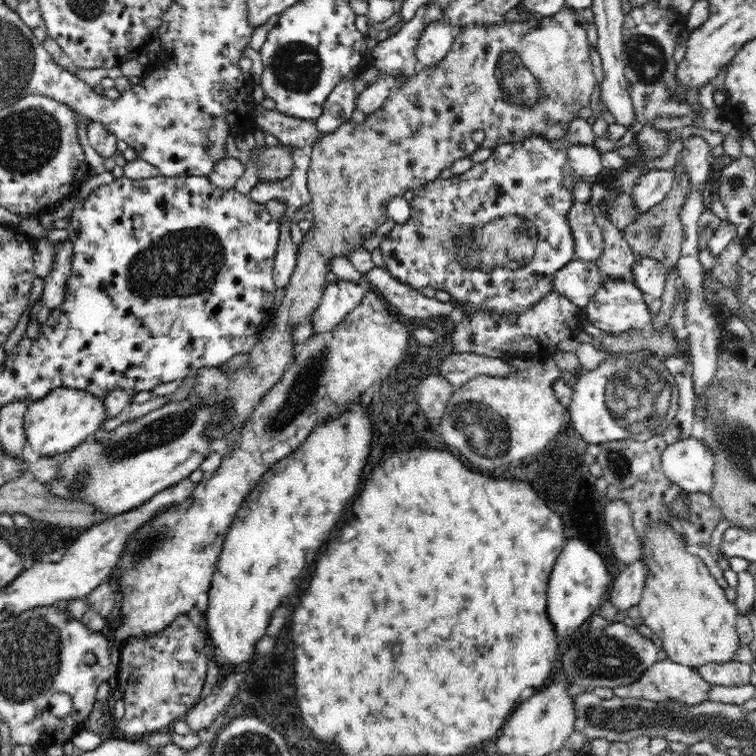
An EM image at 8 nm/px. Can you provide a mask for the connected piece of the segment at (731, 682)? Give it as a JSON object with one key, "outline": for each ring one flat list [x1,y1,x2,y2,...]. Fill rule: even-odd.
{"outline":[[736,660,700,666,698,673,706,682,718,686,748,686,752,680,752,667]]}

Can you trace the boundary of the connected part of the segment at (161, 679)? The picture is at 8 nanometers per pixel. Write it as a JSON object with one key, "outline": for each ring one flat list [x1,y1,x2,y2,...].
{"outline":[[186,614,175,618,174,622,162,632,129,636,120,649,115,652,117,672,114,678,124,702,125,712,117,720,118,730,126,735,146,734,166,730,172,722,184,718,185,714,200,700,200,690,208,668,206,639,200,628,194,625]]}

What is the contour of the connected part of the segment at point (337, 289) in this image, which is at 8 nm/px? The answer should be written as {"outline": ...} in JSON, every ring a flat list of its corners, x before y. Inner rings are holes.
{"outline":[[337,279,327,285,320,306,308,317,312,333,328,335,336,331,366,295,362,287,353,282]]}

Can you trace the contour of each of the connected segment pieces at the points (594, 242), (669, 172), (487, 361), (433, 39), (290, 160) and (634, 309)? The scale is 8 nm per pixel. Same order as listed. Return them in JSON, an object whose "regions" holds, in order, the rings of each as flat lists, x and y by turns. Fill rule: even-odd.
{"regions":[[[574,202,568,221,574,236,575,258,596,263,604,254,604,235,587,203]],[[652,169,644,176,640,176,638,184,633,188,634,199,638,214,646,212,656,206,670,192,674,182,673,169]],[[452,353,441,365,441,374,454,388,460,388,476,376,506,378,518,374,508,362,473,353]],[[433,20,427,24,418,39,415,55,419,67,430,68,442,60,452,46,458,27,448,21]],[[274,145,259,152,259,178,262,181,282,181,294,170,294,157,290,145]],[[606,278,602,286,597,288,594,298,586,308,586,315,590,324,598,330,604,331,614,337,631,331,645,332,650,328,651,317,648,309,649,299,631,281,612,280]]]}

